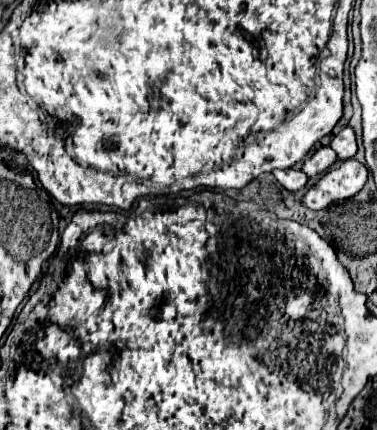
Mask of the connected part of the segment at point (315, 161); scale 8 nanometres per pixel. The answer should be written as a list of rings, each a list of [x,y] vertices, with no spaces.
[[[320,146],[308,160],[304,160],[302,170],[308,178],[326,172],[336,162],[336,152],[330,146]]]

